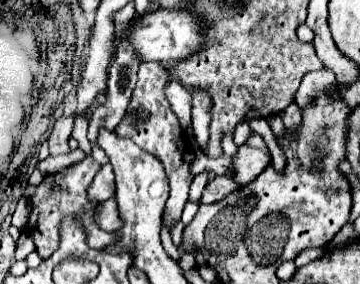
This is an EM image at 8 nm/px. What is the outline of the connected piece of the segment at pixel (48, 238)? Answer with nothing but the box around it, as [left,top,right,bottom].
[23,156,117,260]

